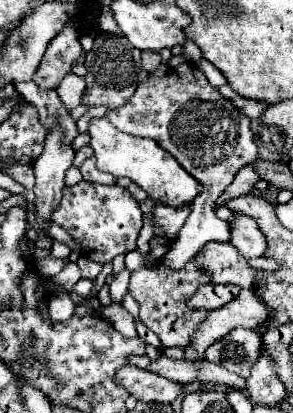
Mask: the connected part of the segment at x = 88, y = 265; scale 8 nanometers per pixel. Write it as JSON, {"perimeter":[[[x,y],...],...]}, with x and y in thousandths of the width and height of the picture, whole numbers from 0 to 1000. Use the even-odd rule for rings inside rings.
{"perimeter":[[[273,622],[266,646],[273,646],[276,671],[287,676],[321,678],[334,668],[334,661],[348,656],[341,637],[321,637],[314,627],[294,627],[294,622]]]}

